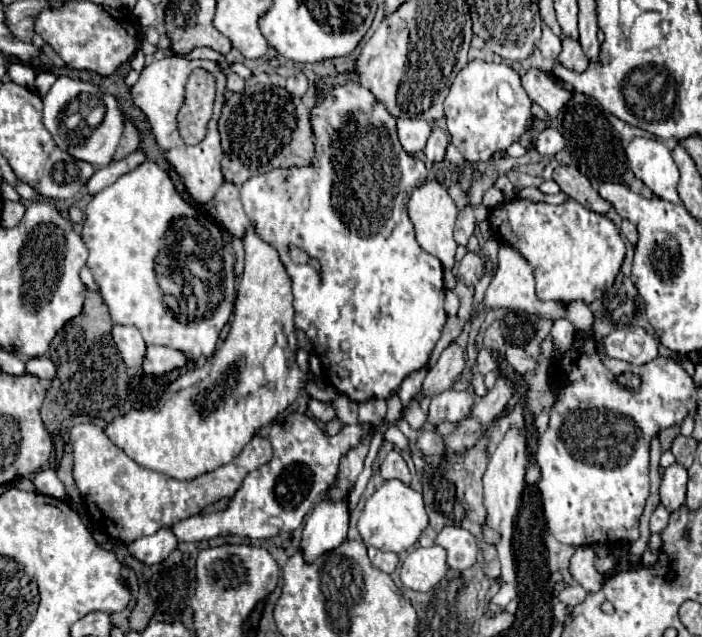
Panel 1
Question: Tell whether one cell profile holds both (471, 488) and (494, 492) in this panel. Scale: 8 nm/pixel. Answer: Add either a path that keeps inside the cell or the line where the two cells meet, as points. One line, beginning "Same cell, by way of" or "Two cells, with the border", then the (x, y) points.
Two cells, with the border (486, 524), (487, 509), (484, 505), (484, 488), (482, 485), (482, 479), (485, 475), (490, 460), (490, 456)

